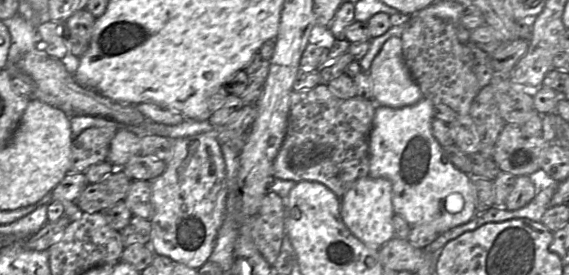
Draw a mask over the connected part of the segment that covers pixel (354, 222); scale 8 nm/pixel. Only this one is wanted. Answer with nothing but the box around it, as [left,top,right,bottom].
[340,177,394,249]

